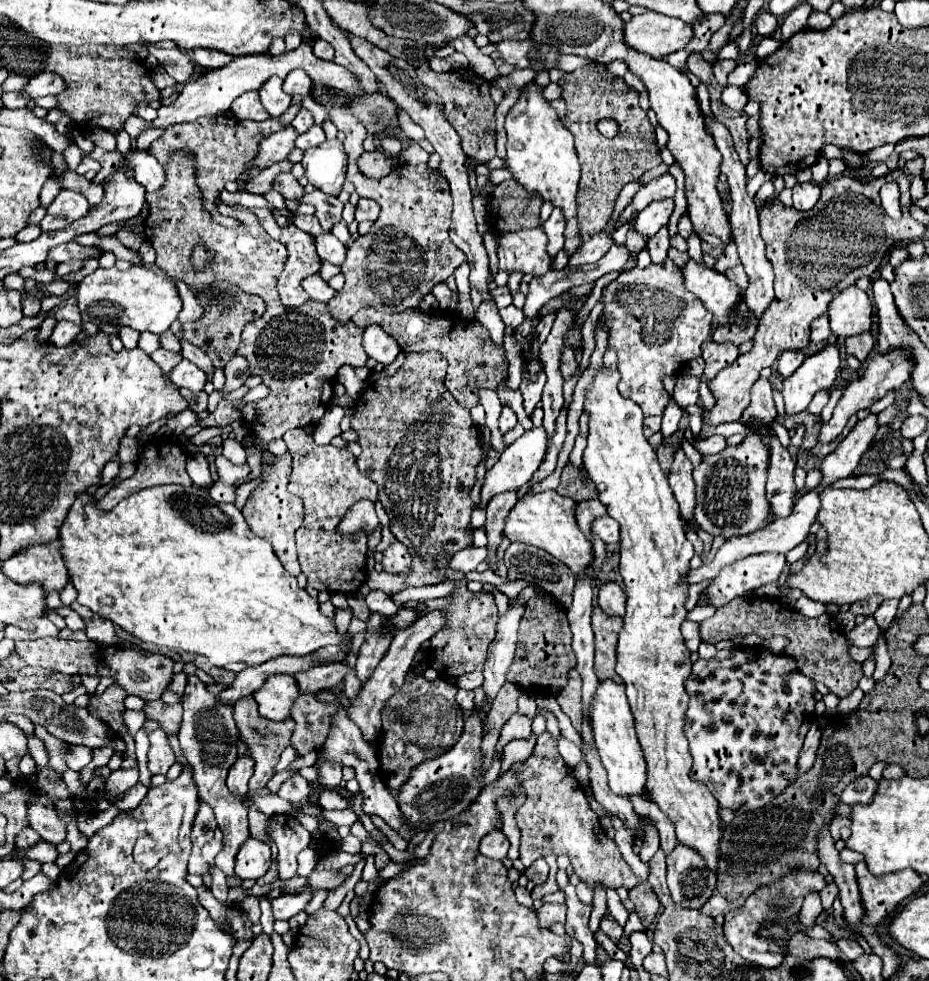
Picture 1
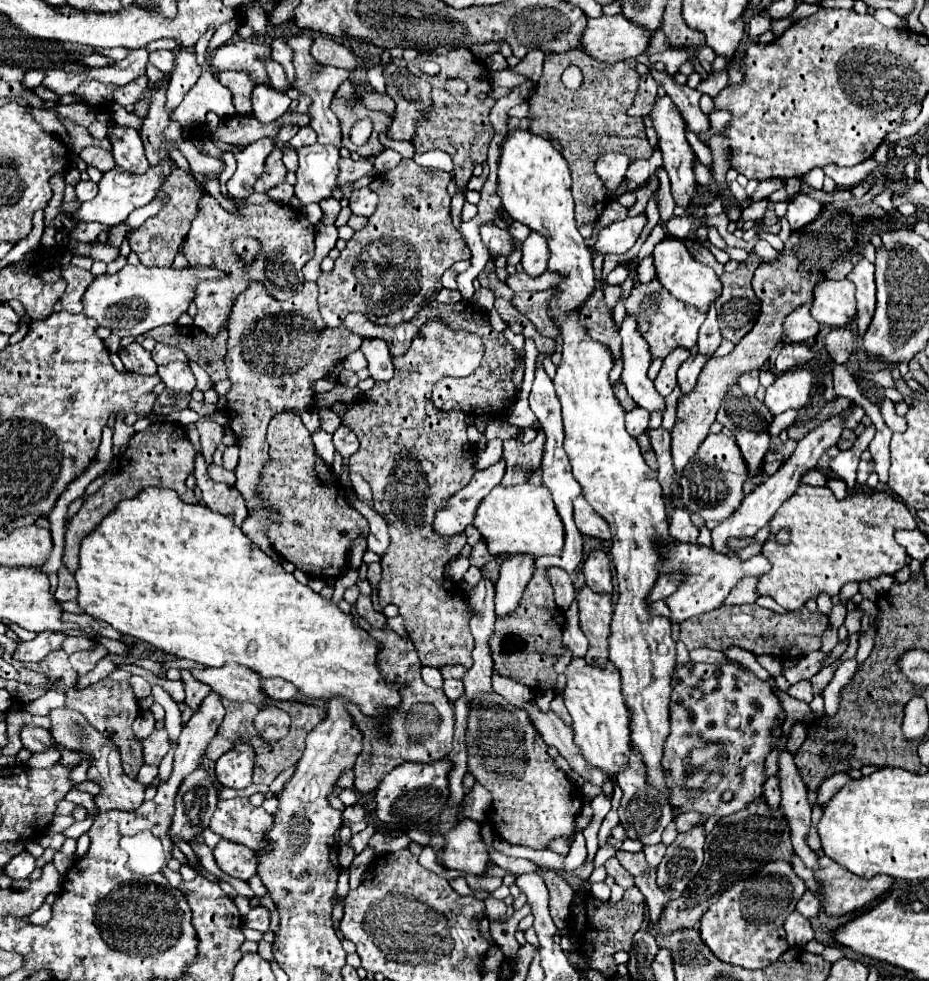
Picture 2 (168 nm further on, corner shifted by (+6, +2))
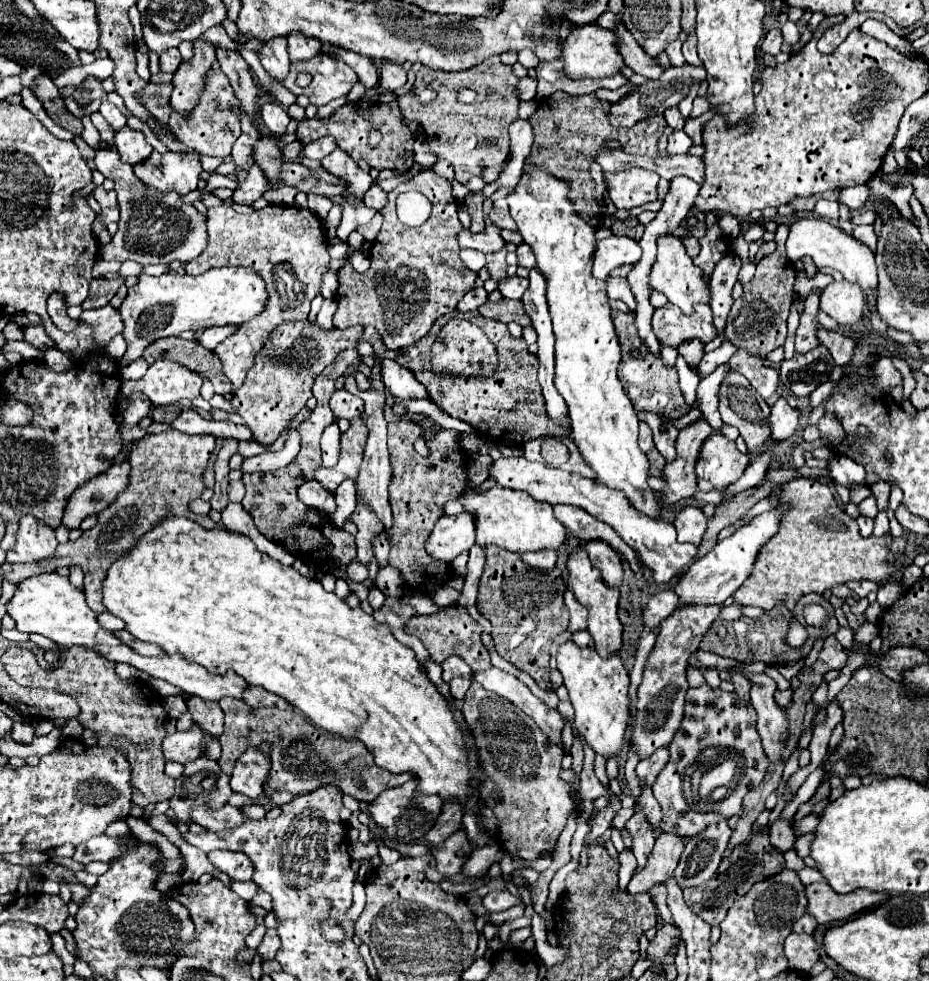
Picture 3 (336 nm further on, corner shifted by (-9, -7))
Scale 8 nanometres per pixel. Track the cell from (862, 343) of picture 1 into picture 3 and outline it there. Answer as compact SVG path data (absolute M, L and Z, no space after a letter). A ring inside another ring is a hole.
M820 327L816 331L816 339L818 339L818 343L822 347L826 347L830 351L830 355L832 355L836 365L844 367L844 363L848 363L848 359L852 357L854 341L848 335L840 333L840 331L828 331L828 329Z

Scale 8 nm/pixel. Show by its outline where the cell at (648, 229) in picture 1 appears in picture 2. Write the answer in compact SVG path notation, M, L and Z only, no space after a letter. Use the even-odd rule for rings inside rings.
M641 212L637 216L629 216L621 222L615 222L613 226L607 226L601 230L595 252L597 254L623 254L627 252L635 240L639 238L641 230L647 224L647 214Z

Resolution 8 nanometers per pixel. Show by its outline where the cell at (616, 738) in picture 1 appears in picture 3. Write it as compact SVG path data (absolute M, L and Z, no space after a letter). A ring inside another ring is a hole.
M574 641L560 645L556 653L556 669L564 677L564 687L568 689L570 703L574 707L574 725L578 733L588 741L588 745L604 755L618 755L624 745L624 733L628 729L628 671L618 655L600 657L594 647L578 647Z

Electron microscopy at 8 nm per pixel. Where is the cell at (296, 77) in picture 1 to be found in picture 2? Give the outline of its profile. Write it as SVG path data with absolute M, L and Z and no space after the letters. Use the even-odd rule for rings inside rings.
M269 60L267 62L267 74L269 74L269 80L273 84L275 90L289 90L289 84L287 84L287 74L285 74L285 68L275 62L275 60Z

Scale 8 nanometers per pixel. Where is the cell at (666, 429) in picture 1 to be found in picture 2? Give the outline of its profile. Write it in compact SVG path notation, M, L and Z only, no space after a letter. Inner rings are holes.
M627 314L619 334L623 340L621 356L625 362L621 380L625 382L629 396L633 396L641 408L645 408L649 412L663 414L665 412L665 398L661 394L657 394L655 384L647 378L651 358L649 358L649 348L645 346L645 340L641 338L641 334L637 330L637 320Z

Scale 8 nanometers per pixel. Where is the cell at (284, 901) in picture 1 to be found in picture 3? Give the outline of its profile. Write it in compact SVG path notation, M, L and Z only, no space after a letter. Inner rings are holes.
M268 929L262 943L256 949L256 955L260 955L262 961L272 961L276 957L276 951L280 947L280 939L276 939L276 931Z

